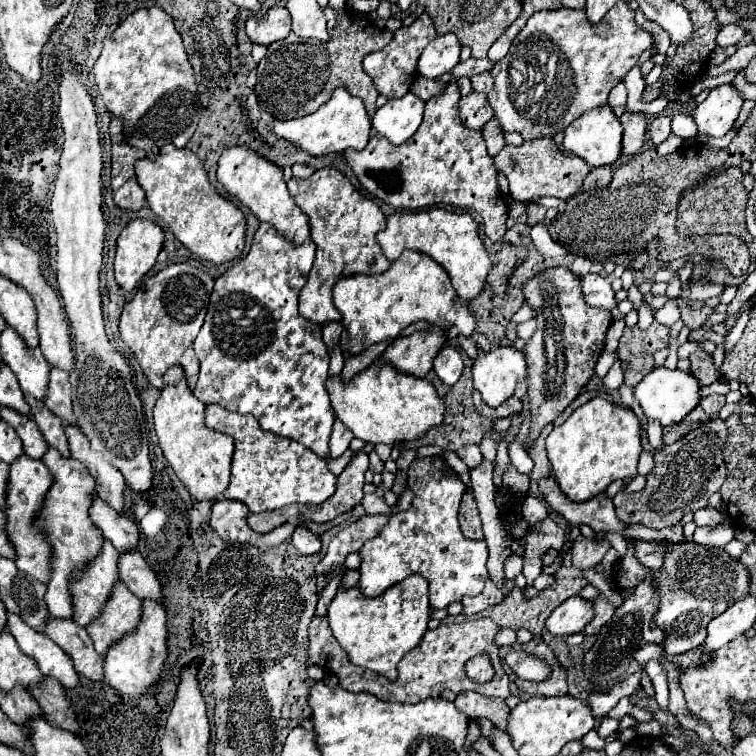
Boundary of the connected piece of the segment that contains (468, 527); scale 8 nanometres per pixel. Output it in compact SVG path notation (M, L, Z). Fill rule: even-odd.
M466 490L464 496L462 496L458 520L460 520L462 534L466 538L472 538L472 540L480 540L482 538L482 522L480 522L478 508L476 508L476 502L474 502L474 496L472 496L470 490Z

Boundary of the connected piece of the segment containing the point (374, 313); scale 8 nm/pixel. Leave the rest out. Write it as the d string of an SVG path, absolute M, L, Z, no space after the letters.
M404 250L390 268L376 276L342 276L332 288L334 306L342 314L342 338L340 348L344 354L360 354L368 346L394 340L400 332L416 320L426 320L444 328L448 338L470 336L476 326L476 318L470 308L458 298L456 290L450 284L446 270L434 262L430 256L414 250Z

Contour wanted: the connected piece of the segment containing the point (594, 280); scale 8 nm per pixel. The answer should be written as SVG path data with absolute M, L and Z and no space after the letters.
M600 274L584 276L582 278L582 290L584 290L584 300L590 306L612 310L618 304L614 298L614 290L610 286L610 280L602 278Z

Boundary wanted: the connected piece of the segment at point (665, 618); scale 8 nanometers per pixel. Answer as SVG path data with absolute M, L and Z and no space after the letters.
M684 542L668 544L666 550L668 556L664 560L664 570L652 574L662 600L654 622L664 632L666 654L678 656L692 648L698 648L704 642L708 622L748 594L750 578L746 568L720 548Z

